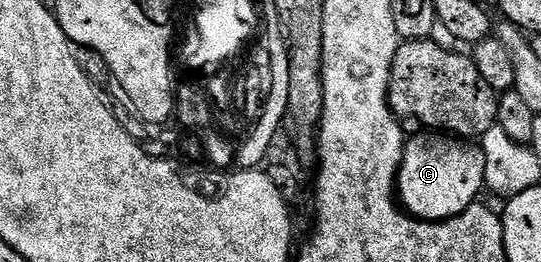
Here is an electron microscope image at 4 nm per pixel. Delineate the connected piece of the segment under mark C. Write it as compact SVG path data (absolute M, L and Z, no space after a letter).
M422 131L419 137L414 137L406 145L406 150L401 150L400 164L396 169L396 197L400 202L401 208L412 217L417 217L420 221L446 221L449 217L456 216L457 213L463 213L469 205L475 204L479 200L478 192L483 192L486 183L486 161L482 158L481 152L474 149L465 140L459 139L453 135L443 135L438 131Z

